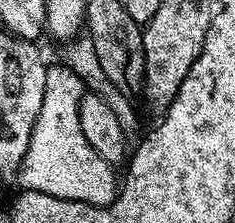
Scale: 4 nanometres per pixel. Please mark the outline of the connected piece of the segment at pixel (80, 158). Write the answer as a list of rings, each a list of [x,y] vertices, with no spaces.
[[[66,62],[48,63],[46,67],[44,97],[19,168],[18,187],[28,192],[49,194],[53,198],[110,206],[115,203],[117,195],[116,169],[107,164],[105,158],[89,146],[85,134],[81,134],[79,100],[85,95],[83,80]]]

